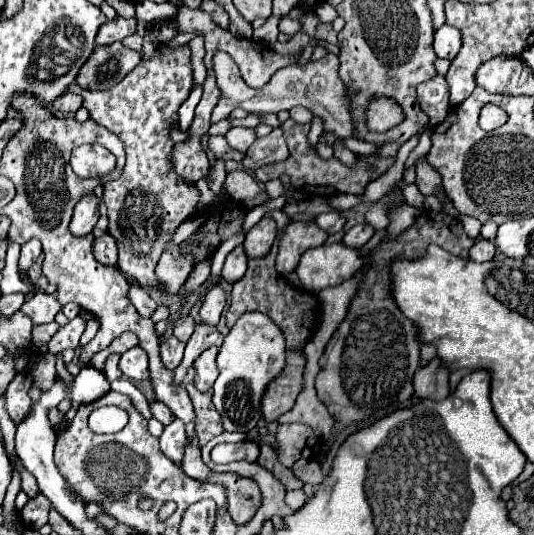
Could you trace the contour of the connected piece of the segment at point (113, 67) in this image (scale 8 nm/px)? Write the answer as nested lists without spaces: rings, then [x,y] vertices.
[[[121,42],[111,46],[97,46],[77,76],[77,84],[87,90],[107,90],[121,82],[137,64],[141,56]]]

